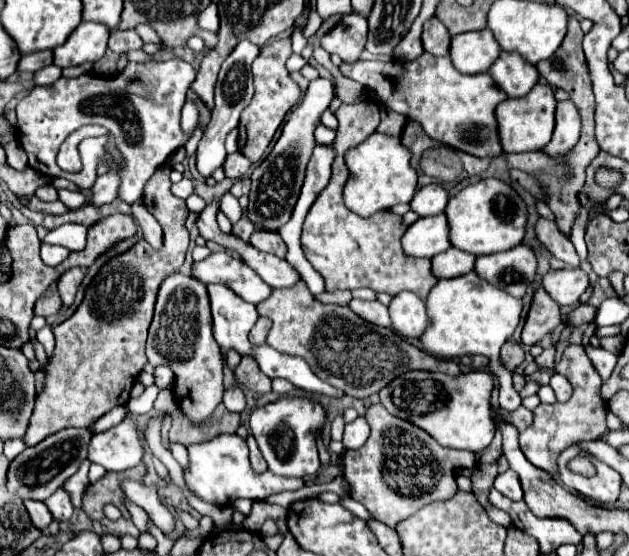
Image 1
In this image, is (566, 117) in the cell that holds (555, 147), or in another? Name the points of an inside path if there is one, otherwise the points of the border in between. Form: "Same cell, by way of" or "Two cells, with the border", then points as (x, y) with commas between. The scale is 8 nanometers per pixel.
Same cell, by way of (560, 132)

